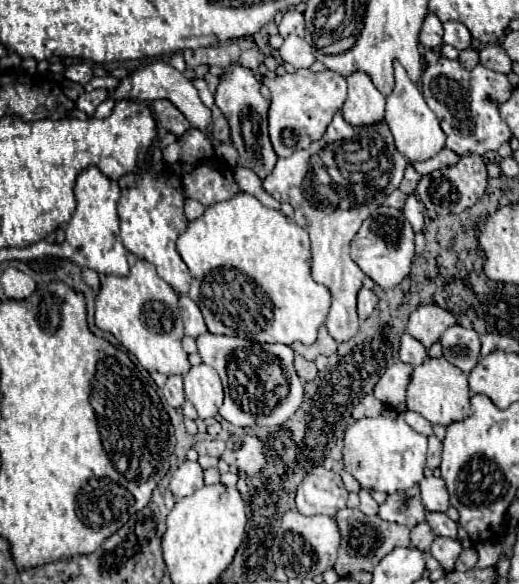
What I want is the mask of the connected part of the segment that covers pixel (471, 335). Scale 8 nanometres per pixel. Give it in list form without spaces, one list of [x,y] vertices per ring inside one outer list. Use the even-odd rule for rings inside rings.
[[[461,324],[451,326],[441,336],[441,346],[443,346],[443,358],[461,368],[465,374],[469,374],[481,358],[479,334],[473,328],[463,328]]]

